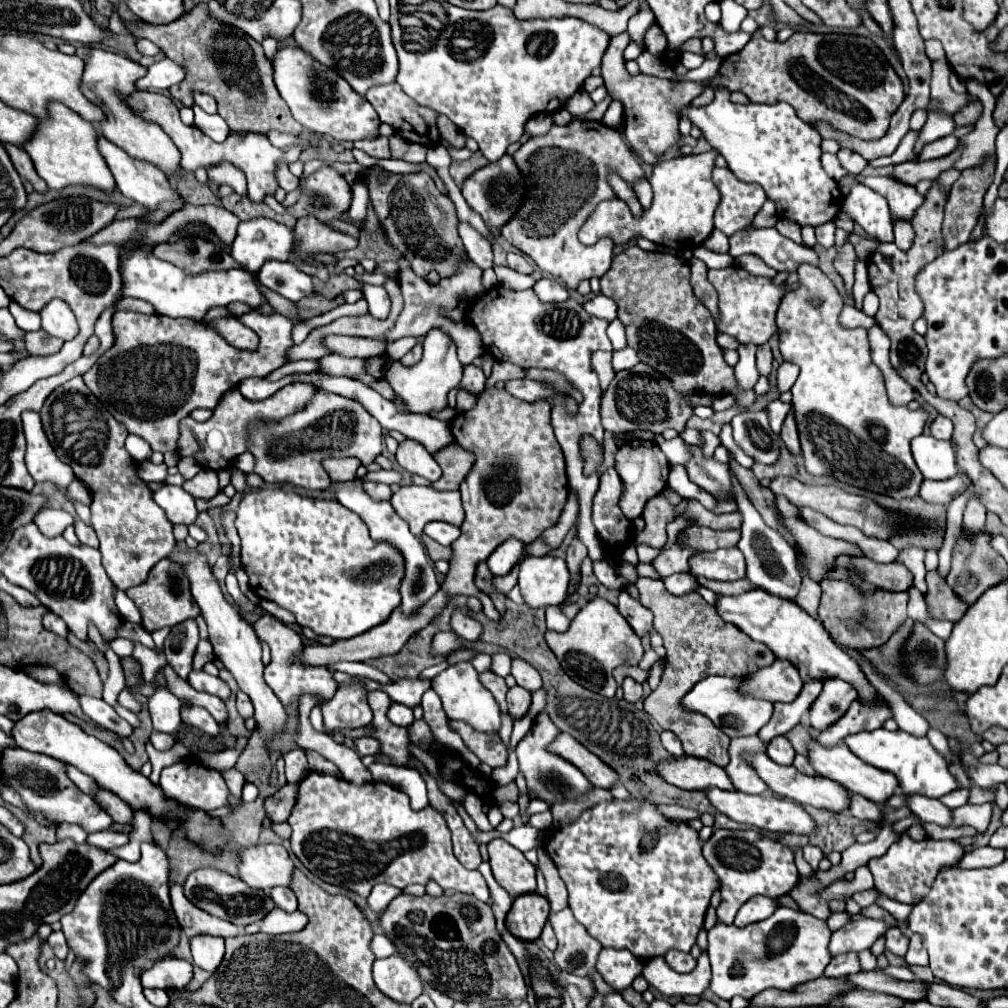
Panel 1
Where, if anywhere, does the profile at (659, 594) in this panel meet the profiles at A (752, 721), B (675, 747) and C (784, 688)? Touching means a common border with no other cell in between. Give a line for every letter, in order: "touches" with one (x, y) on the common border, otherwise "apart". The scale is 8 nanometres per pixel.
A: touches (702, 713)
B: touches (677, 737)
C: touches (759, 668)

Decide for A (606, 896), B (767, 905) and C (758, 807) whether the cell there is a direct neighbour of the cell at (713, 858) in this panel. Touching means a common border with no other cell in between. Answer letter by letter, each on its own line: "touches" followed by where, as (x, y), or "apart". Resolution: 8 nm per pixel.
A: touches (710, 865)
B: touches (748, 899)
C: touches (753, 827)

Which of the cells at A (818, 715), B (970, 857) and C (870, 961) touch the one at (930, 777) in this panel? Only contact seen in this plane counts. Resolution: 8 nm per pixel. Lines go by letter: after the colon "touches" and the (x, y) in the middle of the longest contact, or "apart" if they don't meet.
A: apart
B: apart
C: apart

